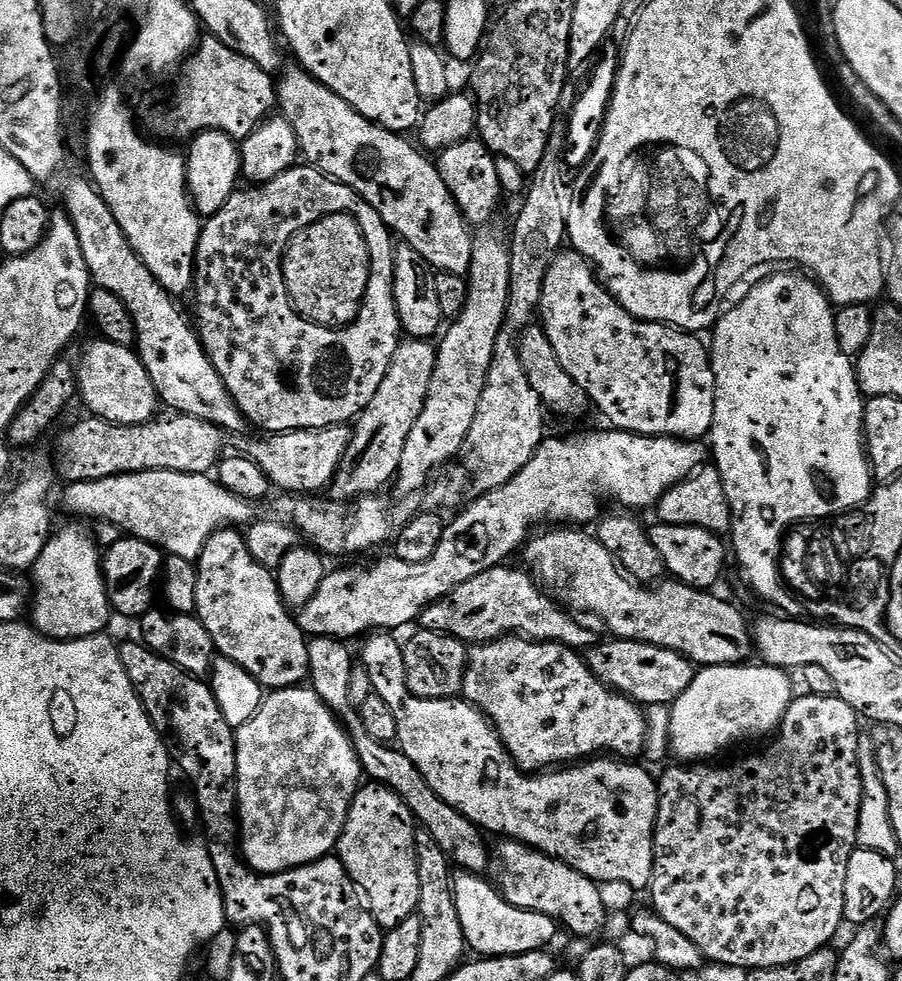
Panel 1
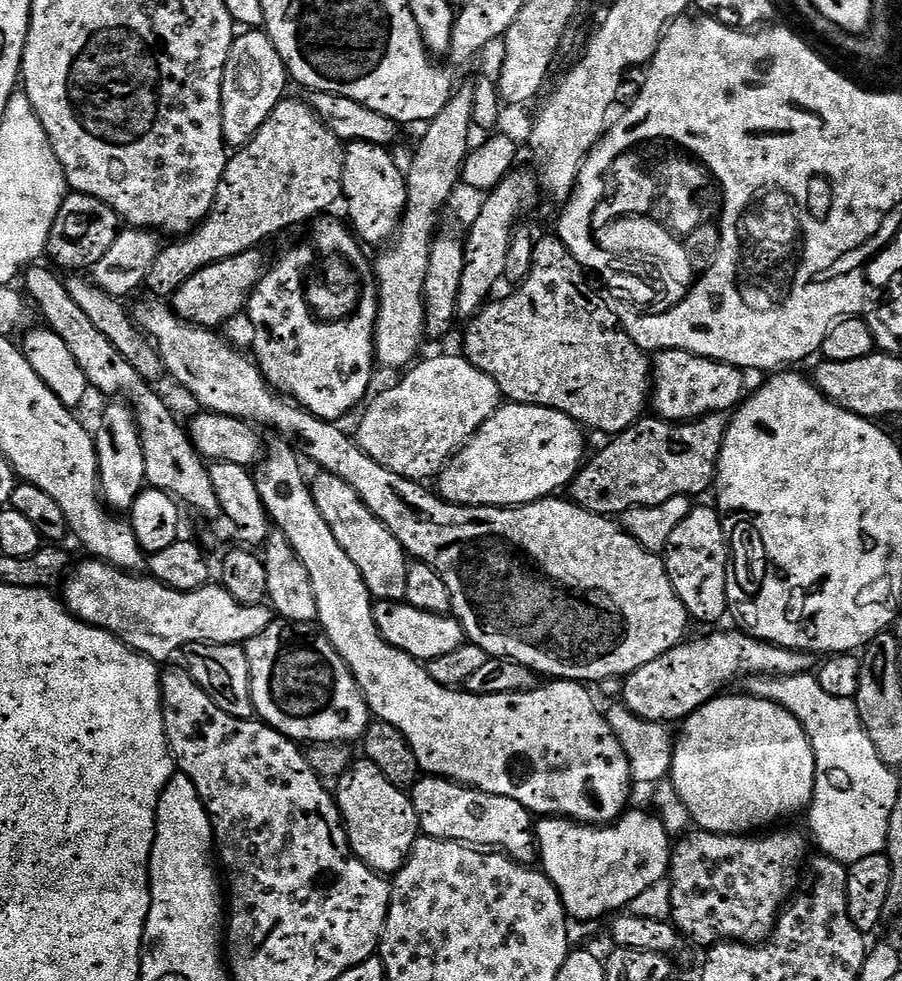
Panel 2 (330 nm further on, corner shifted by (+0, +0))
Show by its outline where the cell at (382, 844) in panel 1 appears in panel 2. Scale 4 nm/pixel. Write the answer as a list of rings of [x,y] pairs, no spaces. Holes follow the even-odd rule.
[[[357,759],[334,788],[336,805],[344,817],[348,831],[348,845],[363,864],[381,874],[395,874],[408,860],[418,839],[416,811],[411,795],[405,789],[394,786],[370,761]]]

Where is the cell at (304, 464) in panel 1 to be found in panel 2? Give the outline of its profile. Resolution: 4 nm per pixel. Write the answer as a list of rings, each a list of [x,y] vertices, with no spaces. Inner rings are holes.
[[[463,354],[422,360],[413,363],[393,388],[367,401],[354,439],[366,455],[386,466],[386,470],[417,482],[428,482],[496,413],[502,397],[494,378],[482,374]]]

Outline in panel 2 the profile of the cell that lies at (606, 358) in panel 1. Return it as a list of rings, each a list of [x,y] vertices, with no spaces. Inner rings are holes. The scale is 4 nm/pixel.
[[[668,348],[655,353],[650,364],[650,404],[653,409],[656,407],[655,415],[659,419],[673,422],[699,420],[711,412],[727,413],[735,409],[745,395],[744,376],[745,373],[732,364]]]

